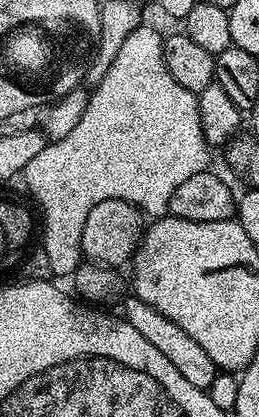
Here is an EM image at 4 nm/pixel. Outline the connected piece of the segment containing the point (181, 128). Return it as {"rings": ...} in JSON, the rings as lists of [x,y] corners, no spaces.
{"rings":[[[142,25],[134,29],[120,46],[115,61],[111,61],[111,69],[107,69],[103,81],[99,81],[89,91],[87,109],[84,110],[79,125],[64,139],[49,141],[45,149],[27,162],[23,180],[29,186],[30,193],[37,198],[41,215],[45,218],[45,236],[42,237],[40,246],[51,260],[54,276],[72,276],[81,266],[83,225],[87,225],[87,213],[91,213],[99,201],[127,197],[146,216],[161,217],[169,210],[171,193],[175,193],[175,189],[179,189],[187,177],[210,166],[211,147],[201,131],[198,96],[183,89],[183,85],[171,77],[163,57],[162,42],[162,32],[157,32],[153,27]]]}

